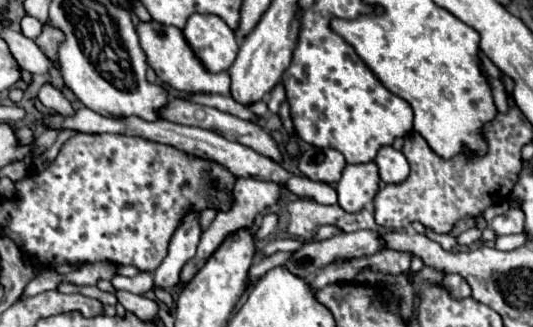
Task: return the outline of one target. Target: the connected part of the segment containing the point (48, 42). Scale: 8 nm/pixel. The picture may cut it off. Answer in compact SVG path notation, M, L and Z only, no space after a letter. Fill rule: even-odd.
M49 23L43 27L43 33L35 39L35 43L43 49L43 53L53 61L57 59L57 47L61 41L63 41L63 33L53 29Z

